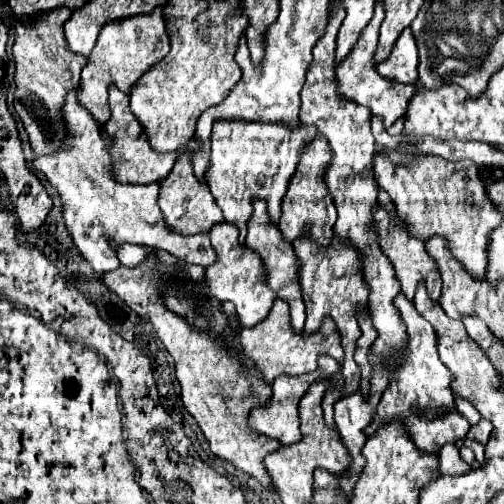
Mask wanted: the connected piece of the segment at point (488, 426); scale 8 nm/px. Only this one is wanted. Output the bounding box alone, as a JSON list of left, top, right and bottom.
[468,419,492,445]

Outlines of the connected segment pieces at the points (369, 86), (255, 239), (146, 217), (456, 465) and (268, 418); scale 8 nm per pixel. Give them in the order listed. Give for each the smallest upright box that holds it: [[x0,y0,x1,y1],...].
[[336,3,416,129],[246,199,306,331],[34,93,216,273],[440,443,468,475],[250,355,338,445]]

